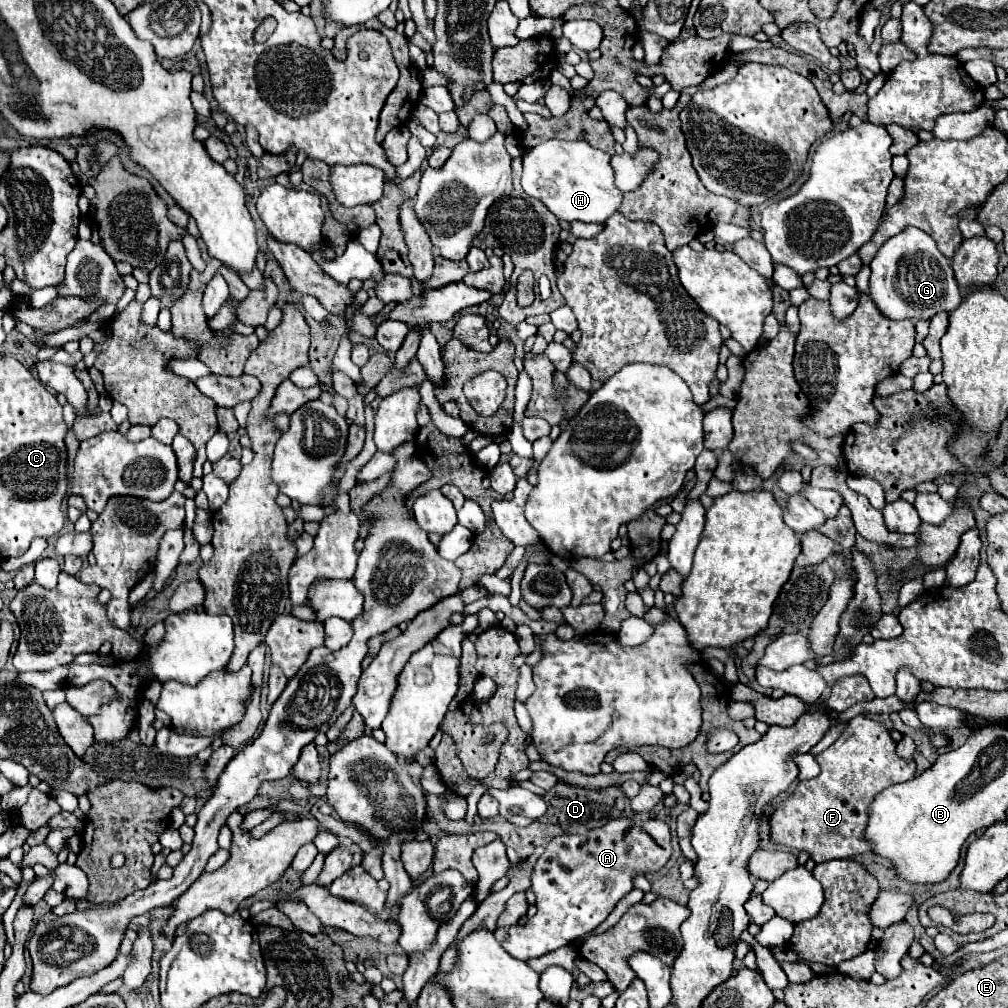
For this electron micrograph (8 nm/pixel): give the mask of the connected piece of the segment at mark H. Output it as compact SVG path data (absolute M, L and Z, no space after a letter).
M547 139L531 151L525 151L521 185L525 193L543 201L555 217L565 221L605 225L613 213L619 213L623 203L623 193L615 185L615 171L609 165L609 155L587 145L587 141Z

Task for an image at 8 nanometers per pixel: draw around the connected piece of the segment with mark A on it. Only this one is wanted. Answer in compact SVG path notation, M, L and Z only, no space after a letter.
M621 817L609 821L599 829L593 829L587 835L555 837L547 843L545 853L539 857L531 875L531 889L535 891L537 897L537 913L531 919L527 919L523 925L499 927L495 931L495 937L515 959L521 961L547 955L563 945L573 943L579 937L587 937L609 917L613 907L633 889L631 879L635 873L659 871L669 861L669 857L671 857L671 833L669 827L657 819L639 821L633 817Z

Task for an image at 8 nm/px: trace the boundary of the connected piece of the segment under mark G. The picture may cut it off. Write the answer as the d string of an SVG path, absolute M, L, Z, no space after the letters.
M905 227L901 233L887 239L871 261L871 281L869 281L869 297L875 301L879 311L889 319L929 319L939 311L951 311L961 301L961 291L951 269L951 259L947 259L939 249L933 237L917 227Z

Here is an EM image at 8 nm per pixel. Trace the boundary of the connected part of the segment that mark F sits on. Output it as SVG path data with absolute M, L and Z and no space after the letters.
M867 715L849 721L839 739L817 755L817 763L821 773L815 779L801 781L797 791L773 813L771 839L793 849L809 851L815 863L849 859L871 851L869 841L865 841L869 805L889 785L913 779L915 763L897 757L889 729Z

